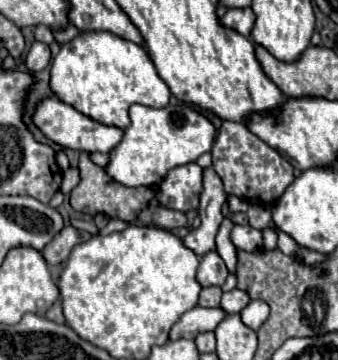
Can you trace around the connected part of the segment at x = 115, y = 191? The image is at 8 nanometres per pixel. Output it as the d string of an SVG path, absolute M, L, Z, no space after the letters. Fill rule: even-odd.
M88 153L80 155L80 163L78 163L78 171L80 171L80 183L72 189L70 193L70 205L74 211L82 213L82 215L106 215L106 217L116 217L128 223L136 223L138 215L148 207L148 203L152 199L156 199L156 187L120 187L120 183L108 179L108 175L104 173L102 167L94 165L88 159Z

